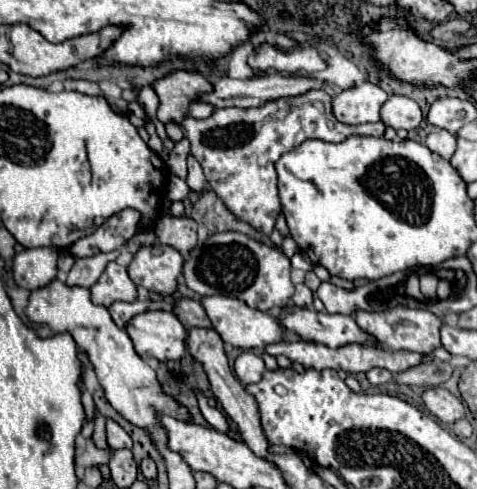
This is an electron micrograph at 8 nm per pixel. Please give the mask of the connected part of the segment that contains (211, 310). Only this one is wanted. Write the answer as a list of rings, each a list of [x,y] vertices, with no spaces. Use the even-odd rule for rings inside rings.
[[[206,296],[200,298],[202,306],[208,310],[208,318],[212,318],[214,330],[220,334],[220,338],[236,348],[248,350],[248,348],[264,348],[266,344],[280,342],[284,338],[286,328],[280,324],[280,320],[268,312],[254,310],[246,302],[238,298],[228,298],[228,296]]]

